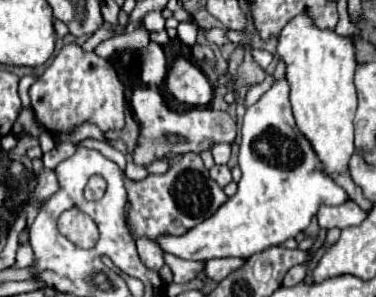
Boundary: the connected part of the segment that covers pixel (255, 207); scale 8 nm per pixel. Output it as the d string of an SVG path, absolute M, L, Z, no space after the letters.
M266 77L264 83L256 85L246 95L248 111L242 121L240 137L238 165L242 169L242 179L238 183L238 193L230 197L214 217L208 217L202 225L190 229L190 233L182 237L160 237L158 243L164 251L194 261L208 261L214 257L248 259L302 233L320 205L342 205L350 199L348 193L324 173L310 141L296 127L290 113L286 79L270 85L272 77Z

